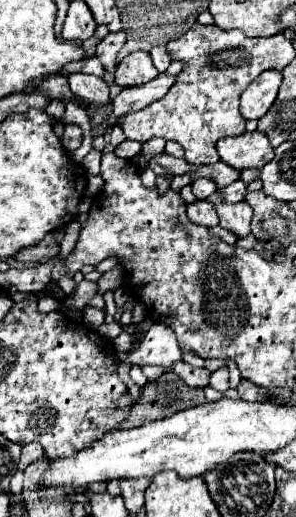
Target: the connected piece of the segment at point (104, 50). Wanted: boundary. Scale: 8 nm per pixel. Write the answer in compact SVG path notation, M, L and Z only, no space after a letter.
M119 31L119 33L109 33L99 45L97 45L97 59L101 61L101 65L105 67L107 73L115 75L115 69L117 69L117 63L115 63L115 57L119 53L119 49L123 47L125 43L125 33Z

